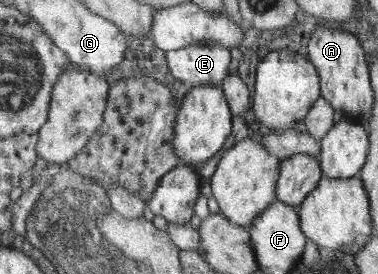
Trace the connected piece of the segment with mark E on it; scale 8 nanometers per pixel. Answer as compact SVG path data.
M214 40L169 51L166 59L174 77L189 86L222 85L232 63L230 48Z

